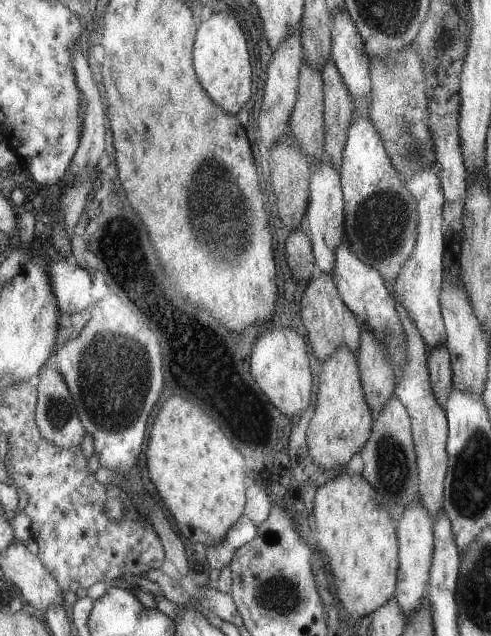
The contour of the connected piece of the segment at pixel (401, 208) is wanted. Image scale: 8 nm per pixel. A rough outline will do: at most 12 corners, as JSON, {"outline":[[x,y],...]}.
{"outline":[[370,103],[340,172],[344,239],[392,283],[414,251],[415,199]]}

